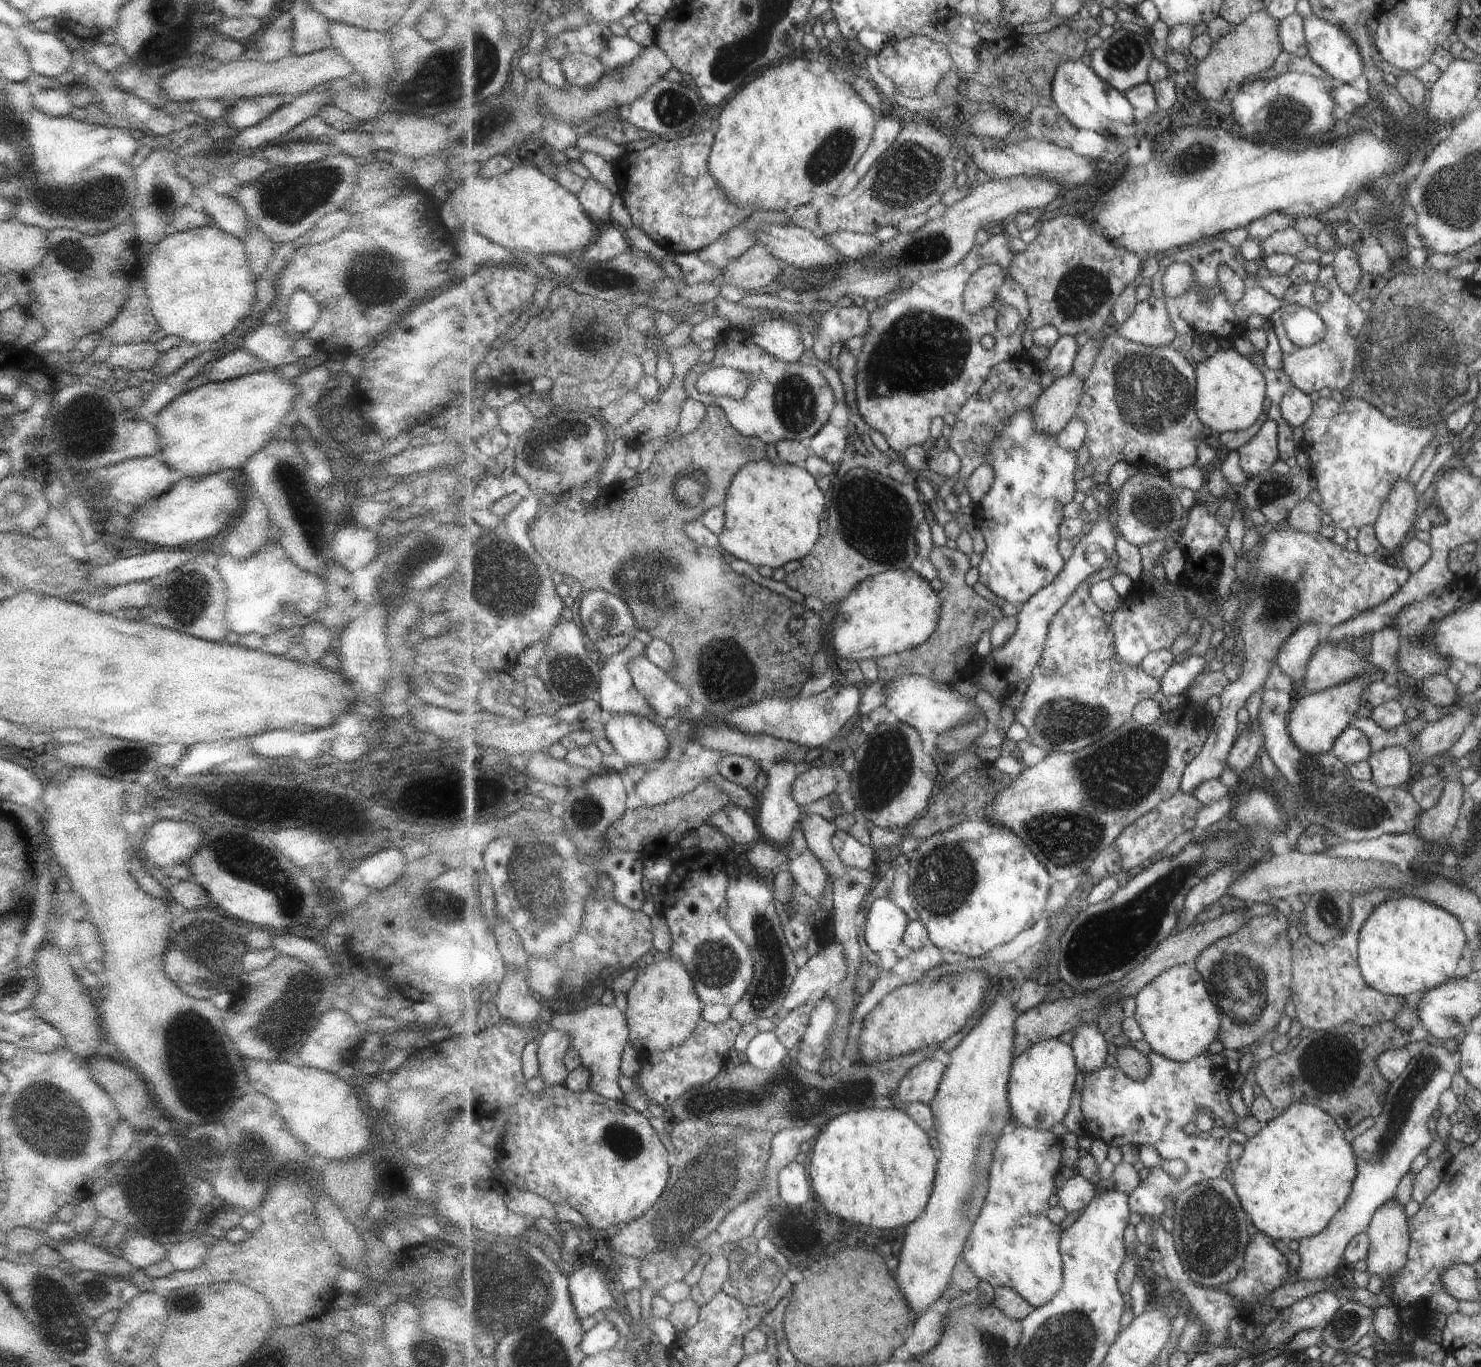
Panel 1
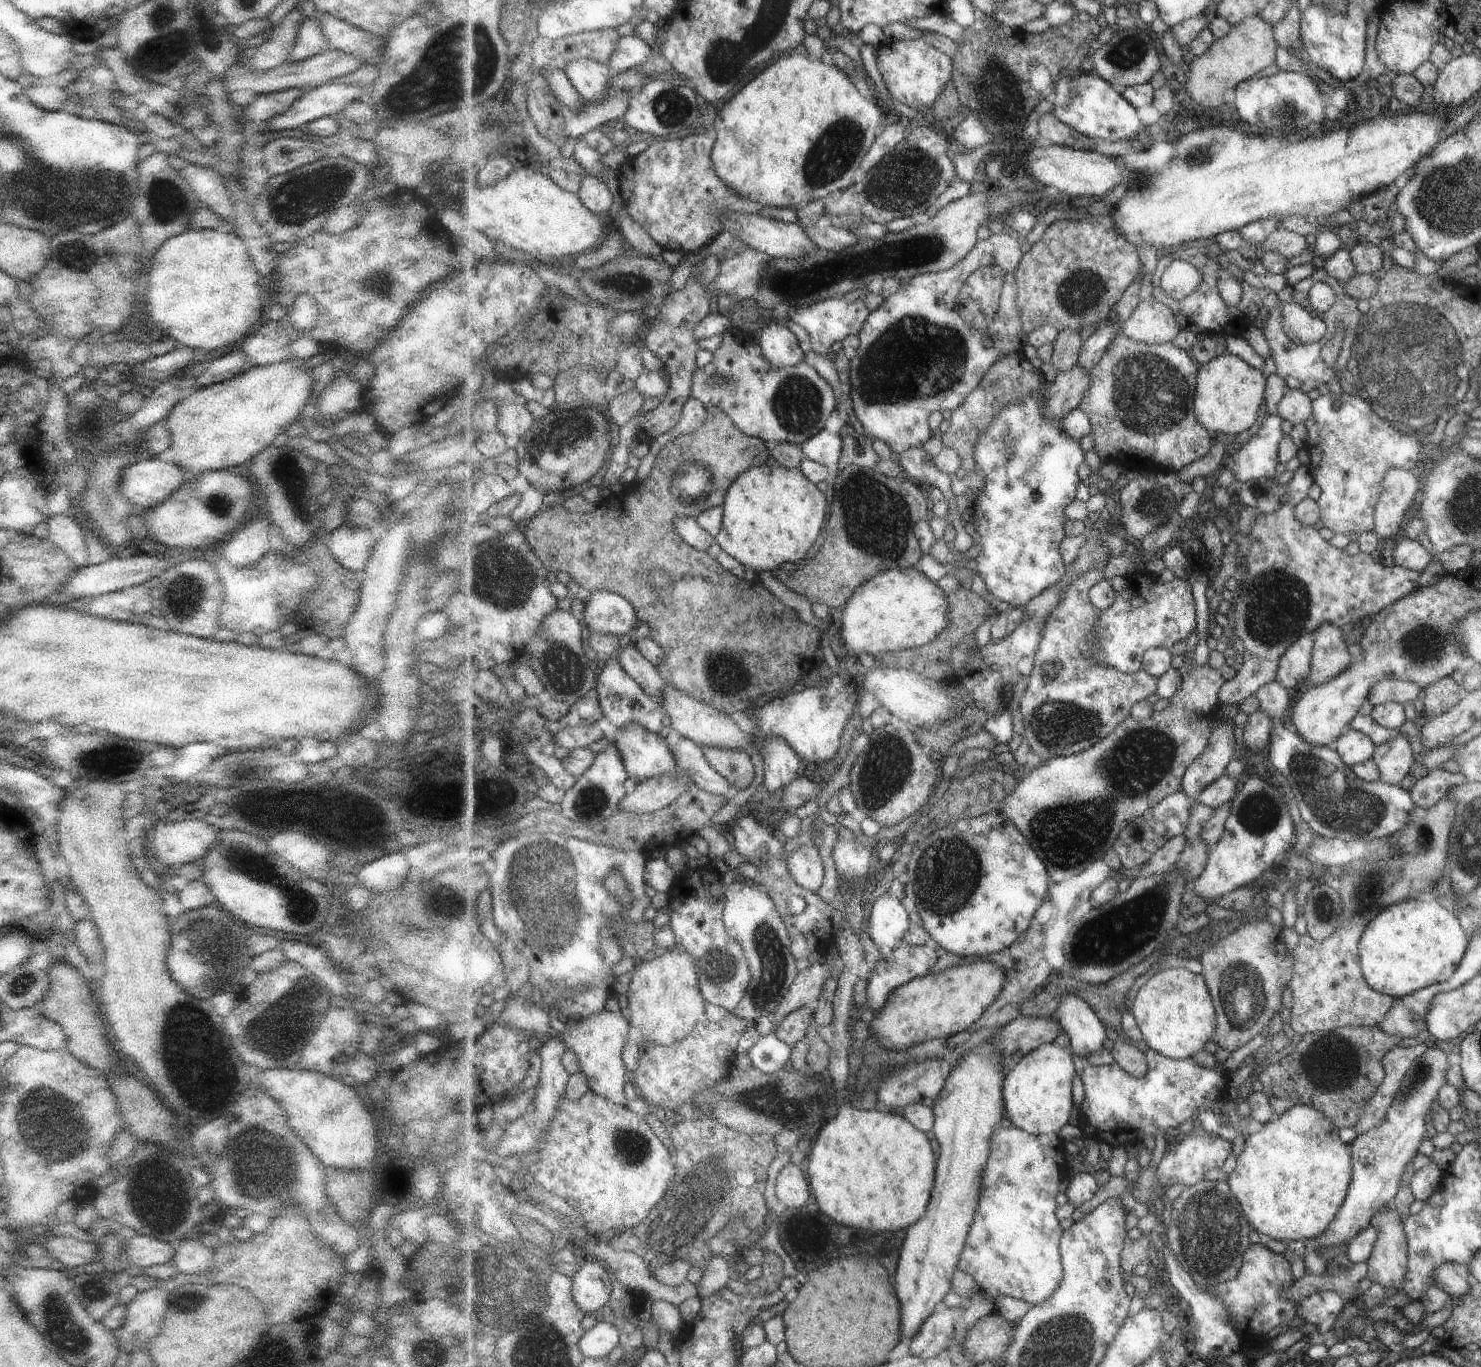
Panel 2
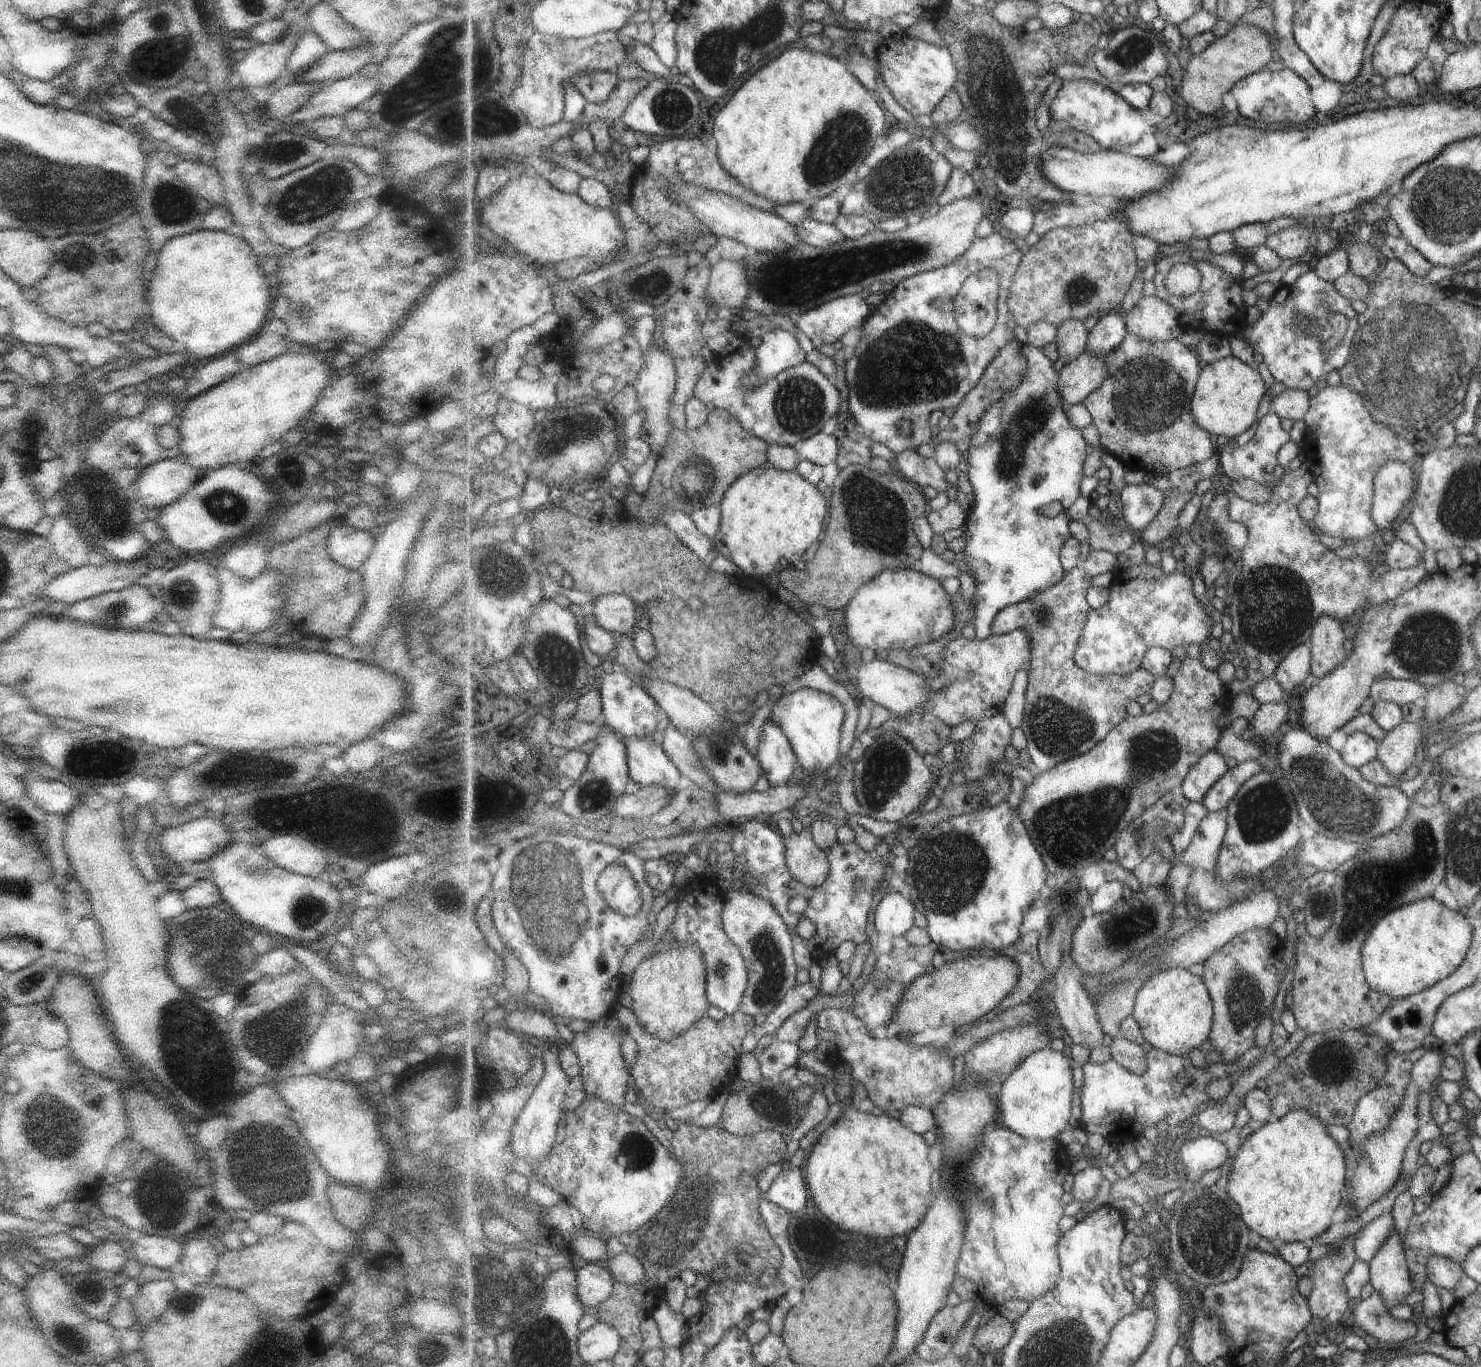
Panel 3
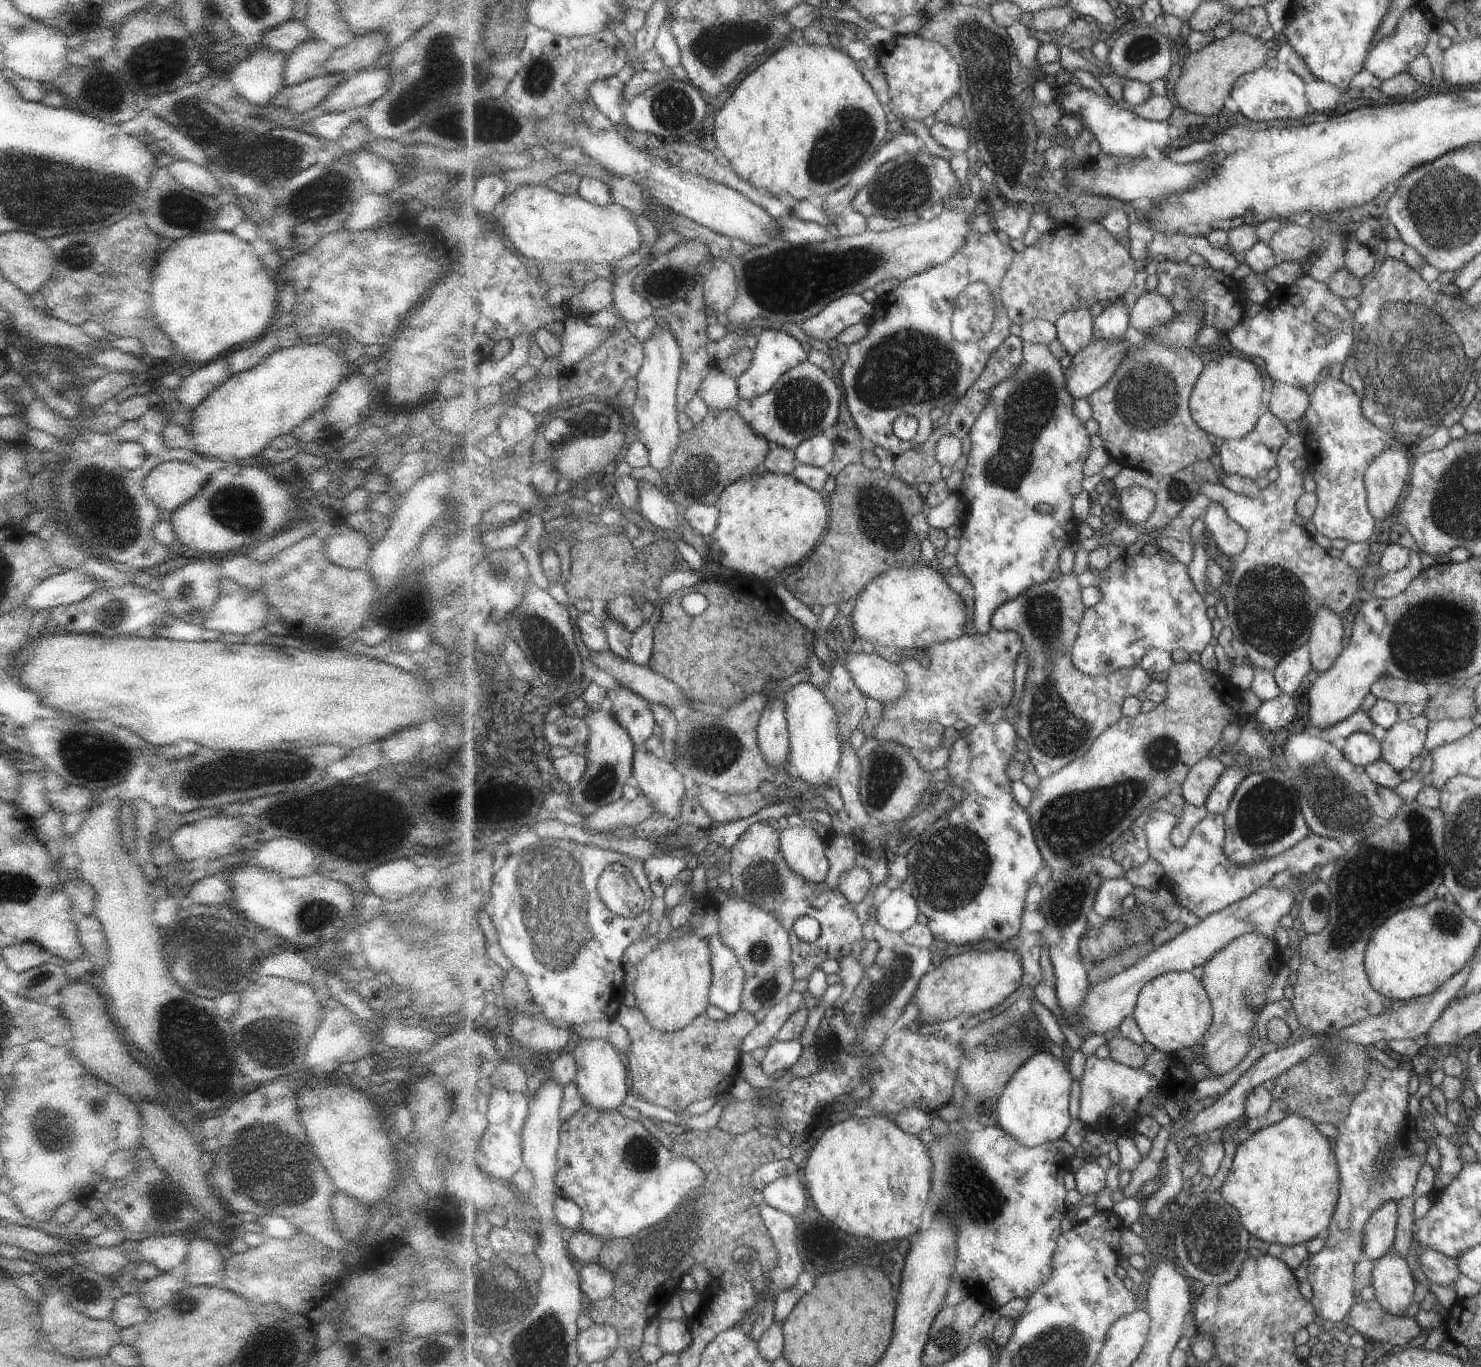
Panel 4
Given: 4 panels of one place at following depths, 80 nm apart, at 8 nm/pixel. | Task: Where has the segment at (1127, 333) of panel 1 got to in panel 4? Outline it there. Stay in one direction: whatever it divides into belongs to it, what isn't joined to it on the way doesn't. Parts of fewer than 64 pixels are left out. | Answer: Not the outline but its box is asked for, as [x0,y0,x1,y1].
[1129,290,1177,334]

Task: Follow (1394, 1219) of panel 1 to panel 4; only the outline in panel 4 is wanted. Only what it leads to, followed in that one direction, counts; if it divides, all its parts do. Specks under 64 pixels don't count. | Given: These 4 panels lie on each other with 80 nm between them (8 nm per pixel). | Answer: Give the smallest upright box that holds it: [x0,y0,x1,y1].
[1370,1247,1415,1317]

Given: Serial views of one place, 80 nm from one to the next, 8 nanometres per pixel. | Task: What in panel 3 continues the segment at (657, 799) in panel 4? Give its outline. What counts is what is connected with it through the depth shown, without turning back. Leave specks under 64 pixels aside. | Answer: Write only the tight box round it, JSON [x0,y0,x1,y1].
[627,735,683,794]

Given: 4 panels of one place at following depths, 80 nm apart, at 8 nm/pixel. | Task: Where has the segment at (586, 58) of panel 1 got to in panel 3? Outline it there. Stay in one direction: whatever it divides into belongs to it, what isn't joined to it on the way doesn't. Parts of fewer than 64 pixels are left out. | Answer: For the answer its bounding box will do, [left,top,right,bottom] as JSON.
[574,71,619,104]

